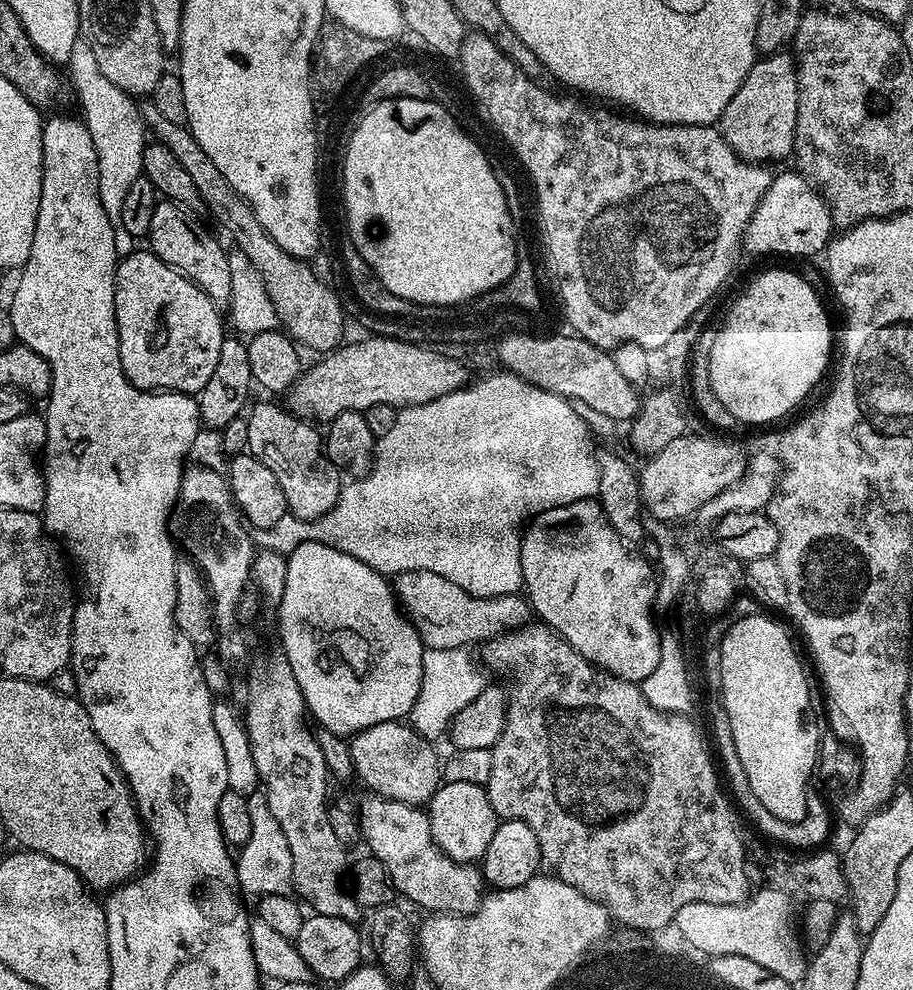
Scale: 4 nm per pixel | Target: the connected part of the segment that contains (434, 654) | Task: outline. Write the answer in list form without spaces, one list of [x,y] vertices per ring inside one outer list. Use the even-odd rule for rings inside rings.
[[[467,647],[454,650],[427,649],[422,658],[422,686],[418,690],[418,698],[414,702],[410,713],[411,727],[415,728],[419,736],[425,740],[435,741],[435,736],[440,736],[452,727],[452,719],[463,708],[470,706],[478,694],[486,687],[486,672],[483,667],[471,656]]]

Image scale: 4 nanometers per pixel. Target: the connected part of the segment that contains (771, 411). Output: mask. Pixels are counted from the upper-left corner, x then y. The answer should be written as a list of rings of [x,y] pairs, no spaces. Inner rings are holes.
[[[772,268],[769,272],[764,272],[761,276],[756,276],[748,284],[748,289],[737,298],[732,304],[732,309],[728,312],[728,317],[724,320],[724,325],[716,332],[716,337],[710,340],[710,386],[714,386],[714,394],[718,394],[722,406],[730,410],[733,421],[744,424],[768,424],[771,420],[780,420],[787,412],[792,412],[812,391],[816,388],[816,383],[824,376],[824,371],[828,368],[828,359],[832,356],[832,324],[828,321],[828,316],[824,313],[824,304],[816,297],[817,289],[809,284],[803,275],[796,272],[783,272],[780,268]]]

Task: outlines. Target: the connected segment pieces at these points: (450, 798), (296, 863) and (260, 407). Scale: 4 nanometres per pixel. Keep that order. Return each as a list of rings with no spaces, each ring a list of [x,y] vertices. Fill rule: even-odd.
[[[452,780],[441,783],[426,805],[432,841],[459,864],[476,864],[483,861],[486,846],[494,838],[498,823],[495,810],[490,806],[487,787],[472,780]]]
[[[283,654],[256,663],[248,682],[248,709],[242,712],[244,731],[250,740],[254,766],[258,766],[270,814],[278,818],[292,855],[292,892],[318,916],[353,922],[362,915],[360,903],[346,884],[350,859],[346,845],[338,842],[330,827],[328,782],[330,775],[313,729],[304,725],[306,709],[302,690]]]
[[[264,400],[252,408],[252,413],[247,413],[248,446],[247,451],[262,462],[270,470],[274,470],[274,478],[282,485],[282,494],[286,494],[286,502],[291,515],[298,518],[313,520],[322,518],[338,502],[338,494],[342,487],[342,476],[335,464],[328,458],[325,441],[311,428],[307,419],[293,414],[287,407],[279,408],[276,404]]]

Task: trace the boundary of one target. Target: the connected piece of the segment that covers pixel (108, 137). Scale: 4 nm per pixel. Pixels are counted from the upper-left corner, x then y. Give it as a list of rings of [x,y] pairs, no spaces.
[[[78,38],[74,42],[74,50],[70,50],[66,71],[72,79],[76,100],[80,103],[79,115],[90,130],[90,138],[98,154],[98,190],[102,206],[106,210],[106,218],[110,218],[110,226],[114,230],[116,250],[121,257],[126,257],[134,250],[134,237],[120,224],[122,198],[126,198],[126,190],[130,190],[130,186],[138,182],[144,171],[142,158],[146,147],[146,125],[142,108],[130,93],[118,90],[118,86],[114,86],[114,82],[110,82],[110,78],[102,74],[102,69],[94,58],[94,50],[90,50],[85,40]]]

